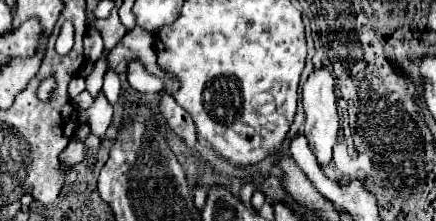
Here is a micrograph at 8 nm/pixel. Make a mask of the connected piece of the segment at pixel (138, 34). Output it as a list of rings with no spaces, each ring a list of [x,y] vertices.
[[[132,28],[106,56],[108,62],[108,70],[112,68],[116,74],[126,72],[126,62],[130,58],[142,58],[144,66],[148,68],[148,72],[160,76],[164,80],[164,88],[168,94],[178,90],[178,80],[174,80],[174,76],[168,76],[166,72],[162,72],[156,64],[156,52],[154,52],[154,44],[152,44],[152,36],[150,32],[146,32],[144,28]]]

